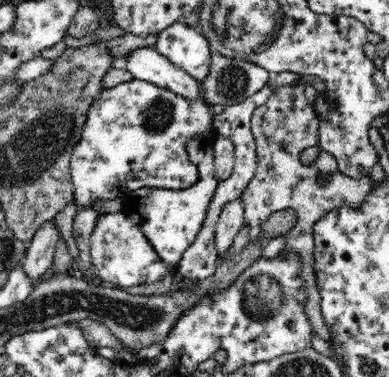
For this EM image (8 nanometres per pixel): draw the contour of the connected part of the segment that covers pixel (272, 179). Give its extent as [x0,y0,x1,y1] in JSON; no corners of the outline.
[241,82,372,342]

